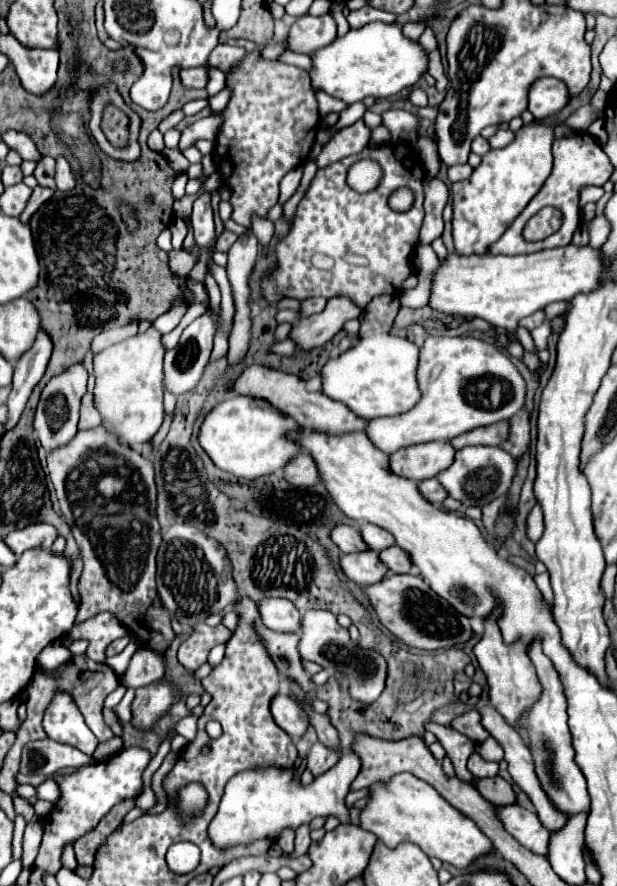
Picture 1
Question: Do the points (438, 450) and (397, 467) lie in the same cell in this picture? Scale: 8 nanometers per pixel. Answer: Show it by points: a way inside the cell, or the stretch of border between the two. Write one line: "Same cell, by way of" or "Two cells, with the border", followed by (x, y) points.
Same cell, by way of (430, 450)

